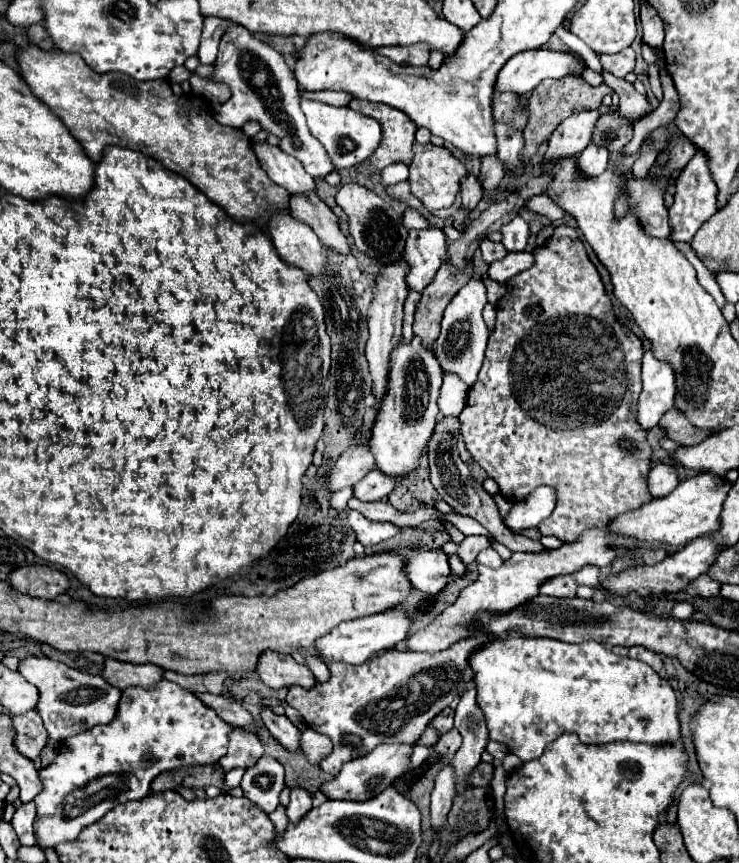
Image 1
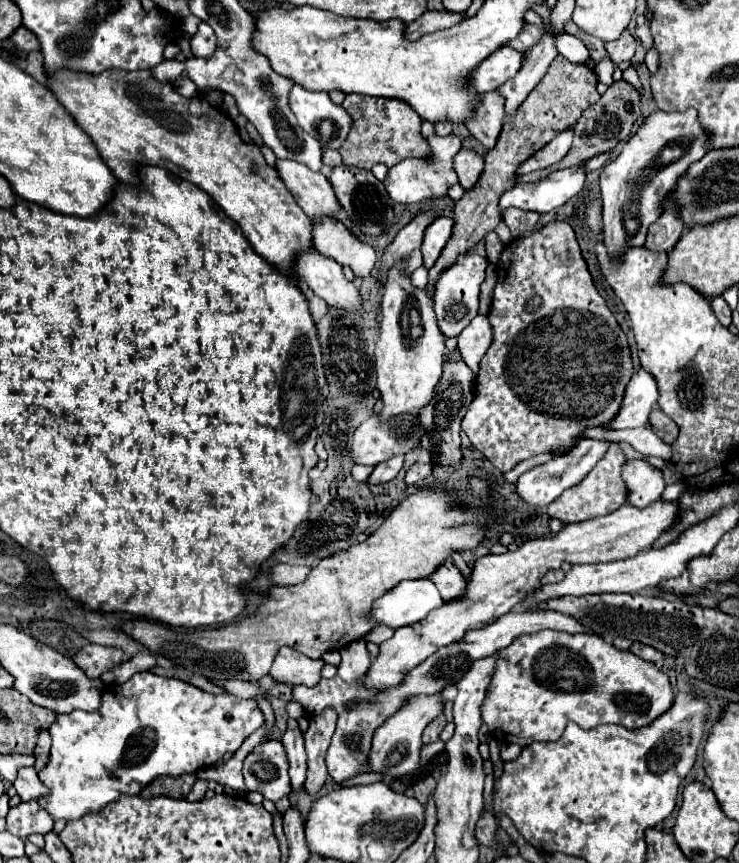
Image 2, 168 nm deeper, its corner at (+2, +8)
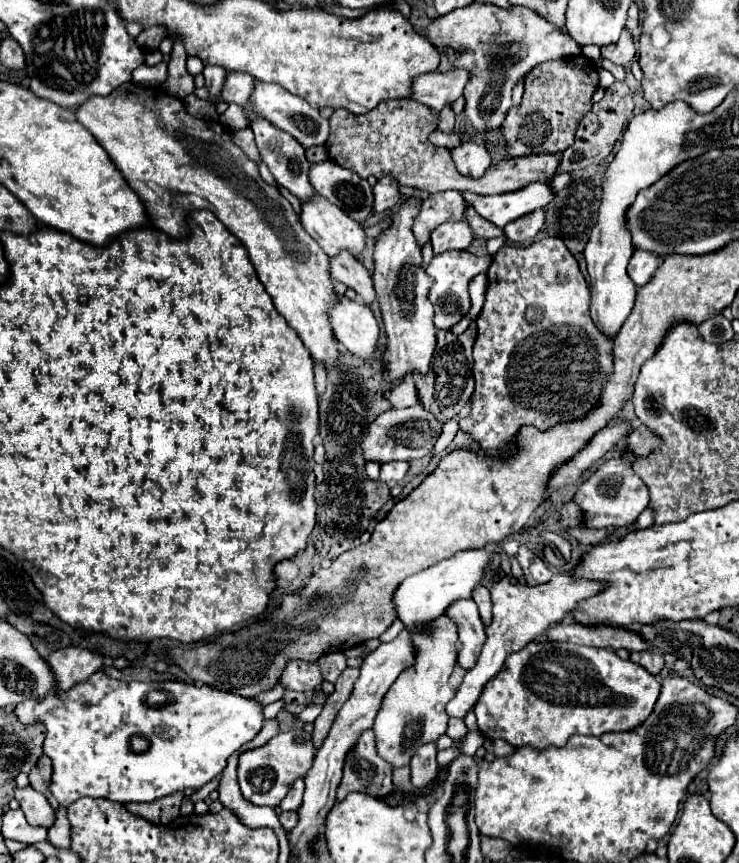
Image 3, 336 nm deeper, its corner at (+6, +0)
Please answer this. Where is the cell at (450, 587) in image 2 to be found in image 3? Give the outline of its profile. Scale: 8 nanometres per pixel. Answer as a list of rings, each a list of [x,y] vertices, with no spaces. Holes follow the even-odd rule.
[[[458,600],[456,604],[452,604],[452,608],[448,608],[446,616],[452,618],[458,626],[458,634],[462,642],[462,648],[458,652],[458,664],[464,670],[470,670],[472,664],[476,664],[480,650],[486,642],[484,624],[478,616],[478,606],[474,600]]]

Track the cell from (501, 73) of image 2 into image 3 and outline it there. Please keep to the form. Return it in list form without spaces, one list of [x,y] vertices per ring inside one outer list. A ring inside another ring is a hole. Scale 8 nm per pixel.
[[[456,70],[456,72],[428,72],[420,74],[412,80],[412,92],[410,98],[414,98],[420,104],[426,104],[428,108],[440,112],[444,104],[454,102],[468,82],[468,72]]]

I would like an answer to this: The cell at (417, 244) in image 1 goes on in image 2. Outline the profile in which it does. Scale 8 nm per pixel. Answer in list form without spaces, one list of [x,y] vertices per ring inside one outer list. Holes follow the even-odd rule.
[[[436,218],[426,230],[422,240],[422,256],[424,256],[424,268],[432,268],[436,258],[440,256],[440,250],[446,246],[450,234],[452,234],[452,218]]]

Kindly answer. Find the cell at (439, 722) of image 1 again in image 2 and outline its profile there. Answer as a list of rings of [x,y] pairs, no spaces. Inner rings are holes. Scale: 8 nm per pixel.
[[[440,714],[436,720],[432,720],[432,722],[426,726],[426,730],[424,730],[424,734],[422,734],[422,742],[424,742],[424,744],[436,742],[444,726],[446,726],[446,716]]]

